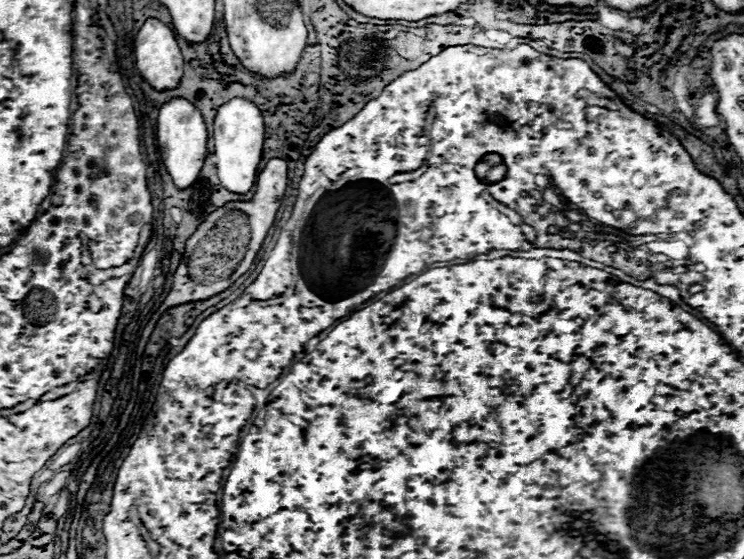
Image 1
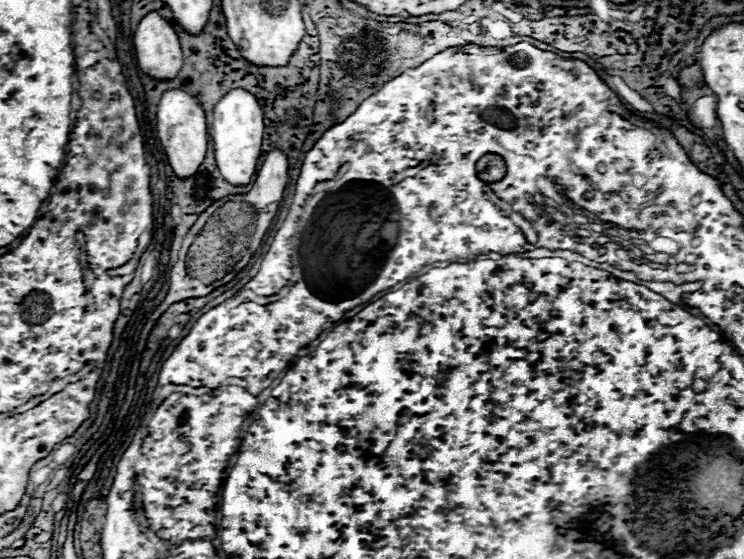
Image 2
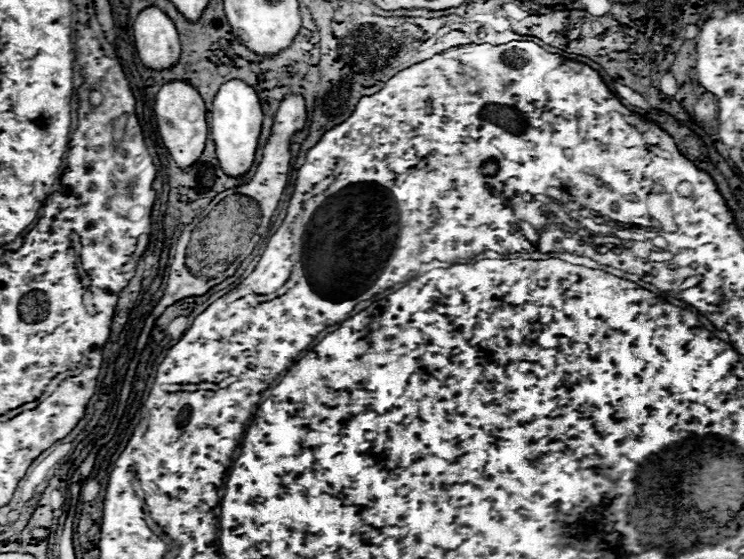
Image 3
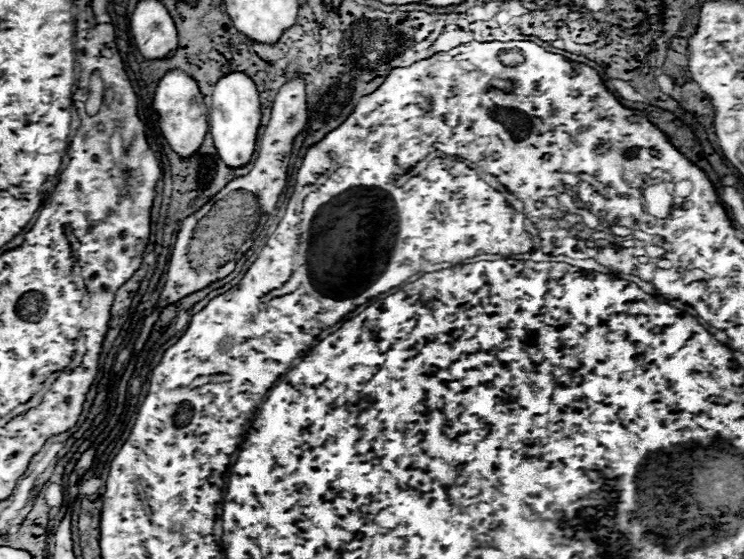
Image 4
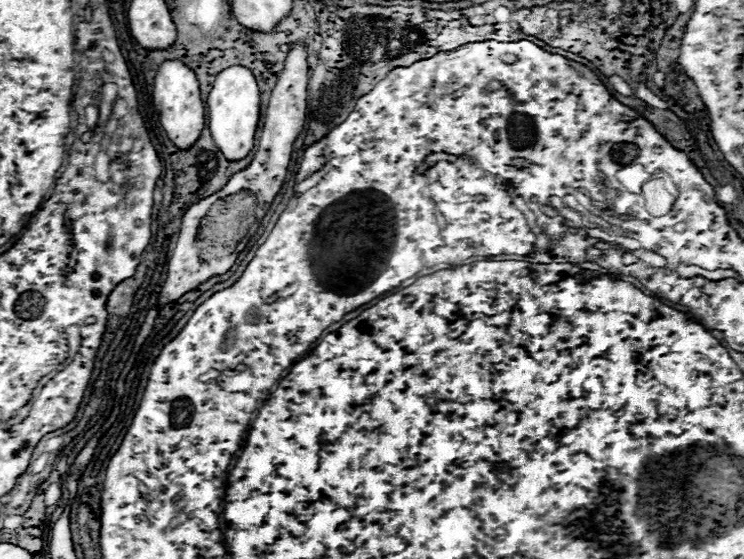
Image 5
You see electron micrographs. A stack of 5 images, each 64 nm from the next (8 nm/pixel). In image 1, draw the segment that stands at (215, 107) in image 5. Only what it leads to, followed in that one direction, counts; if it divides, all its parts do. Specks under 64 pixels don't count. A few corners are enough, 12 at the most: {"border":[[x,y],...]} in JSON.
{"border":[[246,98],[214,118],[214,162],[230,192],[258,174],[264,122]]}

